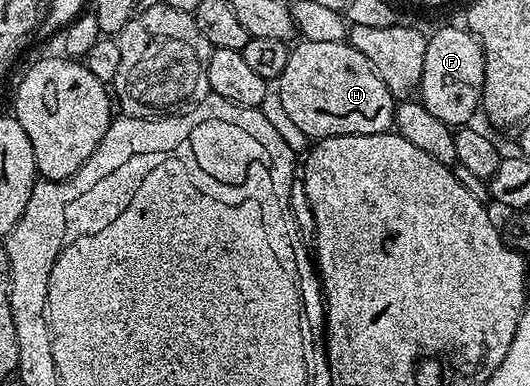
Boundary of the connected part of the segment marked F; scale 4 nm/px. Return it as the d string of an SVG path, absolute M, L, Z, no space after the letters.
M446 25L429 34L424 51L424 75L420 86L420 100L440 123L451 127L471 124L474 112L479 112L484 91L484 55L482 42L465 27Z

